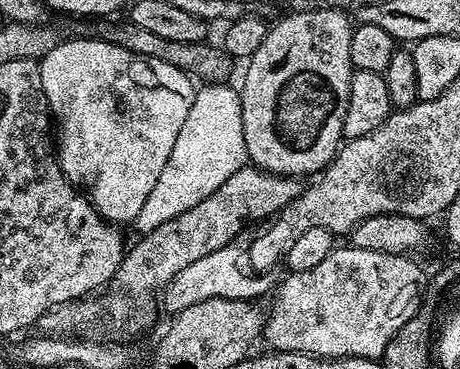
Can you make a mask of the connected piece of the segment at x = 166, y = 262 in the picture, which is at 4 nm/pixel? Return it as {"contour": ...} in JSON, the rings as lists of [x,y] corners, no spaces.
{"contour":[[[245,165],[233,173],[229,181],[213,189],[205,201],[197,201],[193,209],[185,209],[185,213],[177,213],[173,221],[165,221],[165,225],[157,225],[157,229],[140,234],[139,240],[126,248],[121,265],[109,284],[109,292],[116,299],[116,321],[131,335],[145,330],[155,319],[151,306],[154,303],[156,306],[157,296],[171,284],[177,273],[181,273],[181,269],[229,245],[238,235],[244,234],[246,227],[243,226],[247,222],[262,224],[270,220],[281,209],[285,209],[289,201],[296,199],[300,190],[298,178],[274,175],[258,167]]]}

